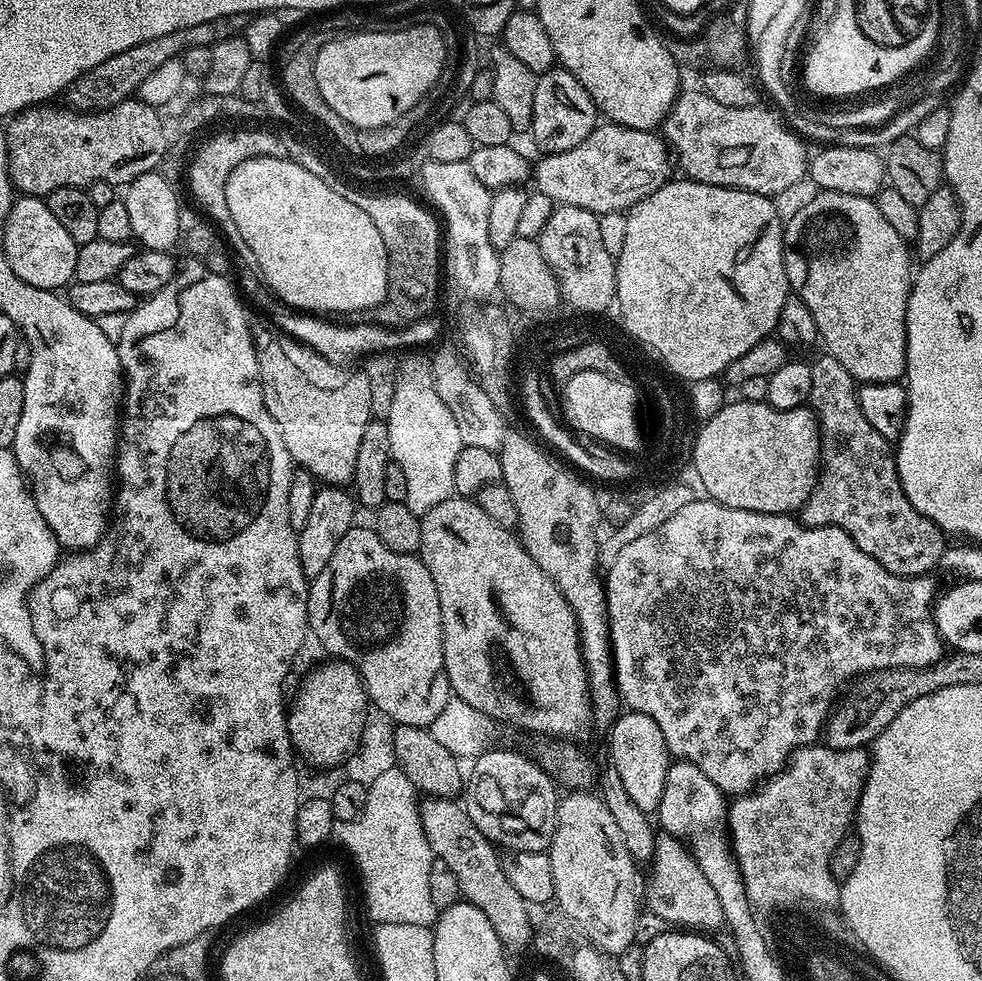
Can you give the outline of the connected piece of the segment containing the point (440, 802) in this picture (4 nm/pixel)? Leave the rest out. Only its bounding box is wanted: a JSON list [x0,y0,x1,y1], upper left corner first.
[420,798,534,953]

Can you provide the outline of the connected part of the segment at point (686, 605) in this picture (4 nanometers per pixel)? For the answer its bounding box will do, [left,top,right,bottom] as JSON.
[602,498,946,796]

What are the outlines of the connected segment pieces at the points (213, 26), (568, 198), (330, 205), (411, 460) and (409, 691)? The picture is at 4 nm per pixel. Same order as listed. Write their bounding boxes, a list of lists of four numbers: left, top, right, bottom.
[[67,12,253,113],[534,122,674,214],[225,154,388,314],[388,354,464,514],[308,526,450,728]]

